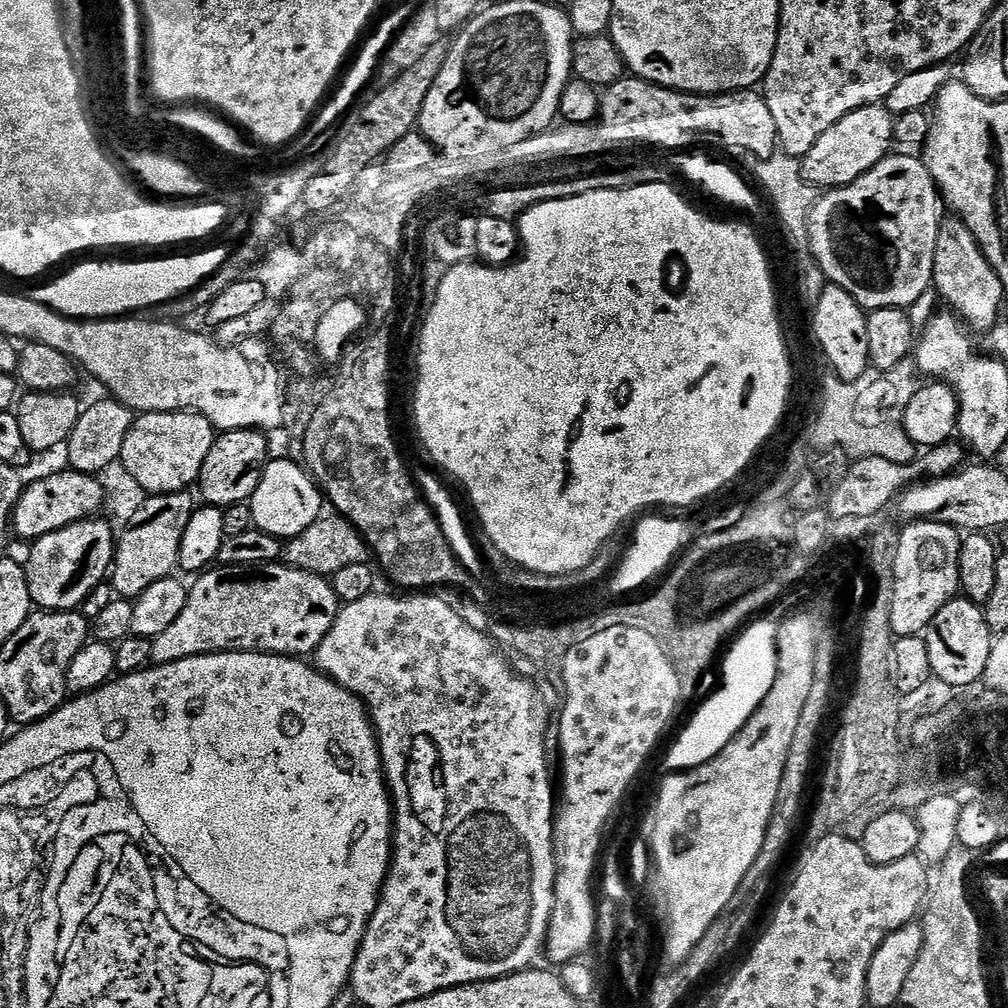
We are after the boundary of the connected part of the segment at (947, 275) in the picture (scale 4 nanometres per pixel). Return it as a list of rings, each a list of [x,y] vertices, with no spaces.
[[[945,218],[940,221],[938,246],[934,250],[932,282],[935,291],[940,291],[953,309],[961,308],[978,327],[991,330],[1001,319],[1000,303],[1004,300],[1006,285],[1000,281],[993,261],[985,256],[983,248],[966,222],[959,218]]]

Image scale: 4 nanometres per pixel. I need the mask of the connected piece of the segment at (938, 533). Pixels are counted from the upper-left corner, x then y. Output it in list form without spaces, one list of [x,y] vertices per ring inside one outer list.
[[[920,518],[908,522],[900,532],[898,558],[894,562],[892,579],[892,609],[890,622],[897,637],[915,636],[923,633],[932,619],[961,591],[960,574],[957,567],[948,568],[948,562],[955,559],[951,544],[956,532],[948,524],[939,524],[936,518]]]

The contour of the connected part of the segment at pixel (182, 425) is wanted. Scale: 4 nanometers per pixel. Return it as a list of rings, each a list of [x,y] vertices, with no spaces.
[[[197,410],[145,412],[130,426],[119,461],[134,476],[135,487],[145,488],[145,493],[183,492],[199,481],[206,454],[210,454],[217,435],[217,429]]]

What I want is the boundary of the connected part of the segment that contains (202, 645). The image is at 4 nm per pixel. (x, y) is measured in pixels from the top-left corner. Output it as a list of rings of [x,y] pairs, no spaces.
[[[283,562],[225,564],[197,575],[195,580],[182,614],[152,640],[153,665],[207,652],[252,650],[257,645],[277,656],[308,658],[326,638],[342,607],[336,589],[325,577],[290,568]]]

